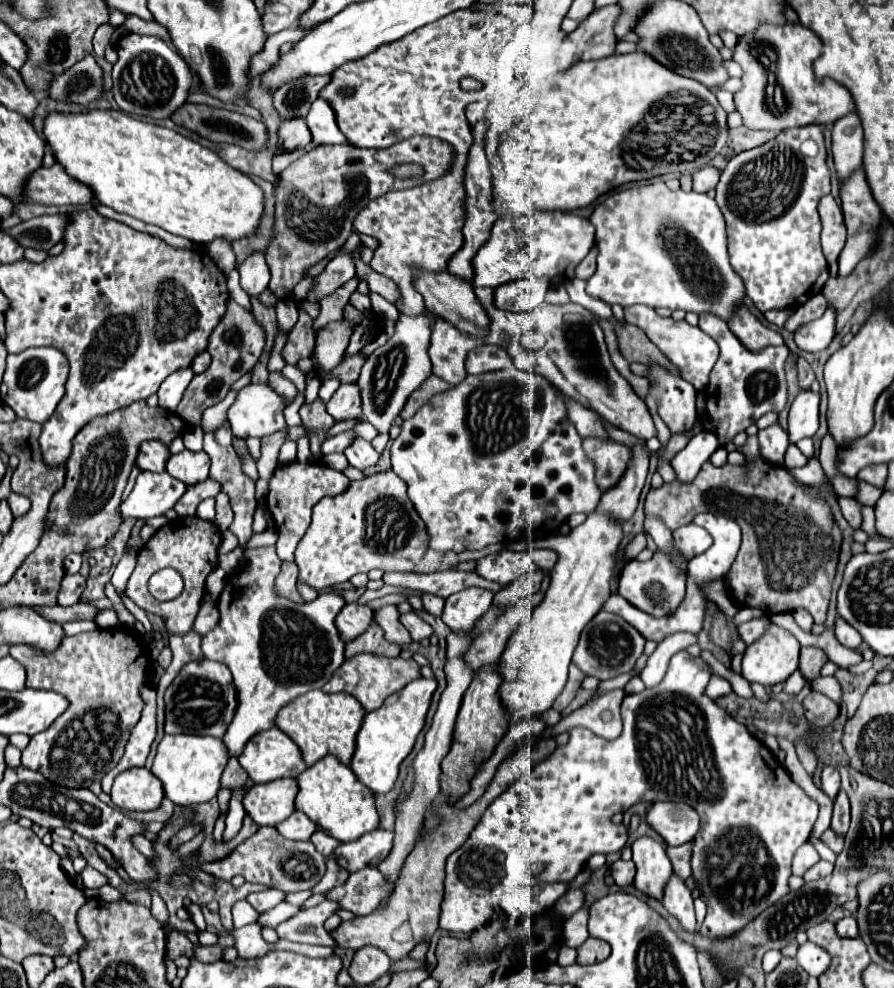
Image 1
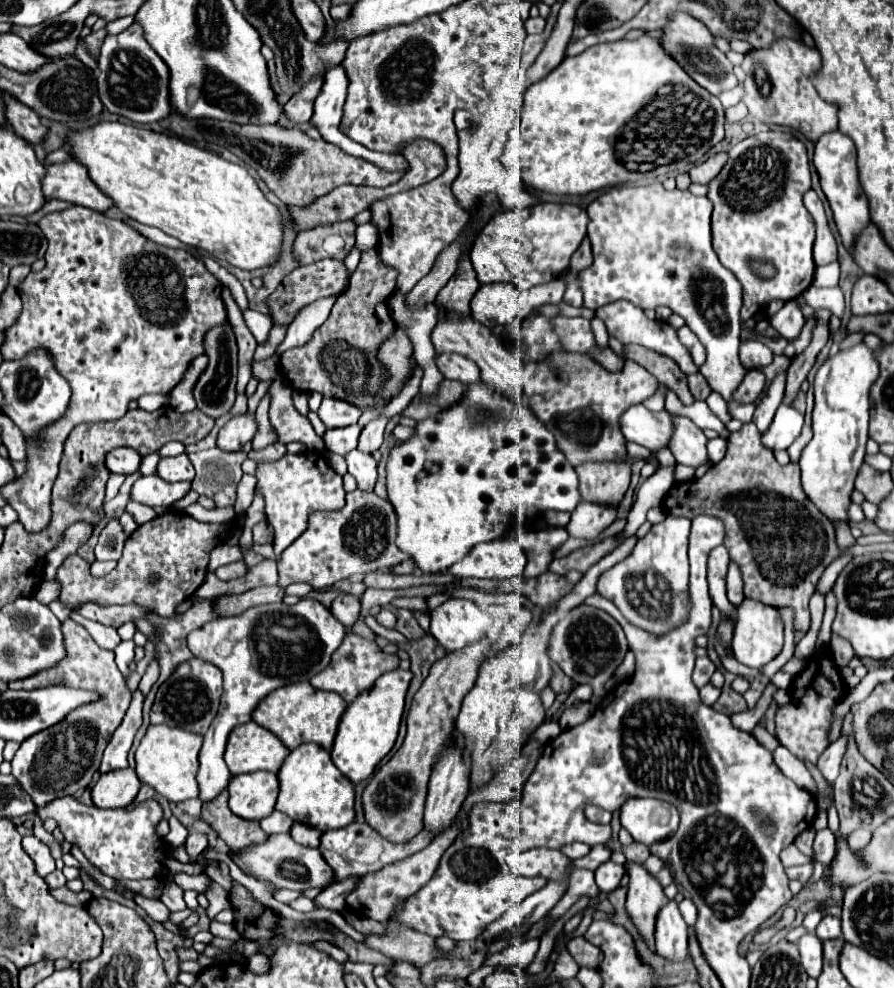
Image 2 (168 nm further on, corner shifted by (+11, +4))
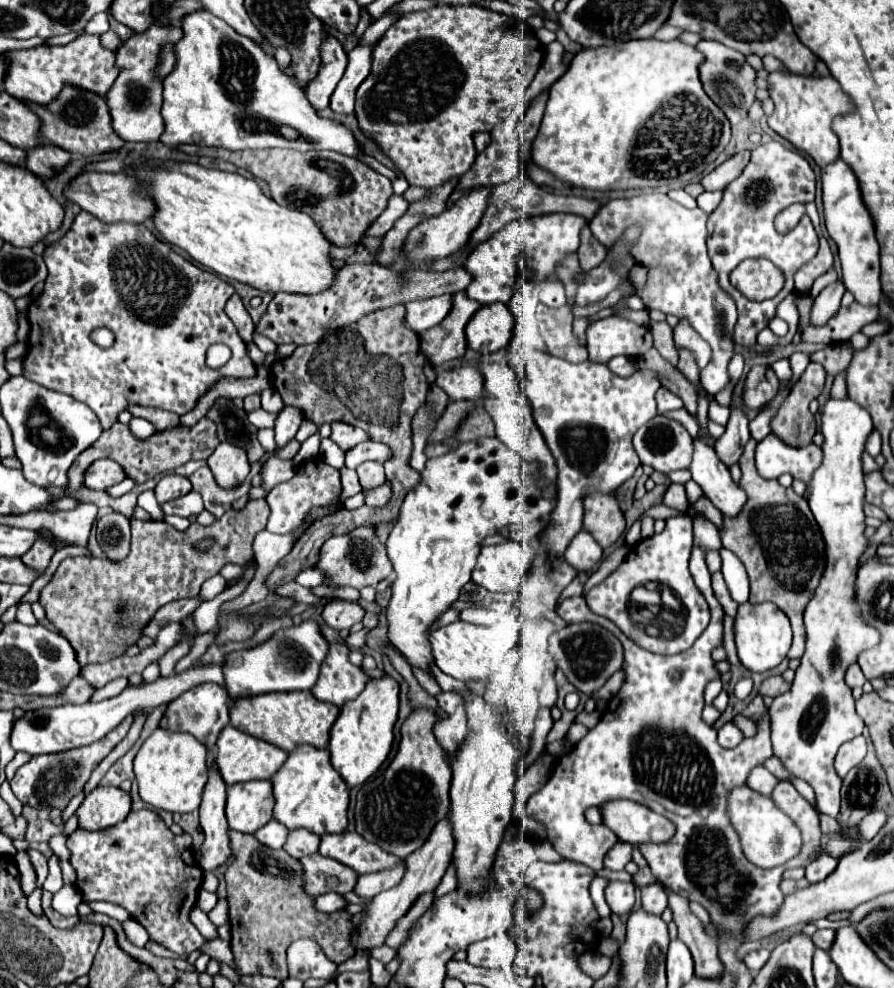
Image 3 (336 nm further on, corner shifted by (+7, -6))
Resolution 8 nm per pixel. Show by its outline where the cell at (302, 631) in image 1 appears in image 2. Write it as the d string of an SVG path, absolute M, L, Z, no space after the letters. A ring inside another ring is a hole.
M306 599L306 605L296 607L250 607L238 617L210 621L188 635L192 653L216 665L224 675L220 711L206 731L200 749L200 771L196 779L202 803L216 799L230 783L232 775L224 763L224 749L232 725L248 723L256 705L270 691L290 683L310 681L318 675L330 663L330 655L342 643L344 633L346 627L320 601ZM224 649L228 649L228 655L222 655L226 653Z

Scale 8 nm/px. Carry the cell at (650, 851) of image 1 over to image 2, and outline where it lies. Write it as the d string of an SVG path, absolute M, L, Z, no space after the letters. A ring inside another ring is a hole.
M628 863L628 871L630 871L630 883L628 883L626 911L630 915L630 921L646 941L648 949L654 951L656 917L658 911L668 903L668 899L658 881L646 869L642 869L642 865Z

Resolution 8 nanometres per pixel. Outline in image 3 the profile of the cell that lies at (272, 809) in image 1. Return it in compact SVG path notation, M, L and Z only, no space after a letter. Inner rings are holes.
M246 781L228 789L228 825L240 833L256 833L272 819L274 793L270 781Z

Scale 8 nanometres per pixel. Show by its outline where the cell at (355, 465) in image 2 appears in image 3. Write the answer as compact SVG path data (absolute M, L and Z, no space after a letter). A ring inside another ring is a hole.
M388 485L374 487L374 491L364 491L364 501L366 501L366 505L382 507L382 505L388 503L388 499L390 499L390 487L388 487Z

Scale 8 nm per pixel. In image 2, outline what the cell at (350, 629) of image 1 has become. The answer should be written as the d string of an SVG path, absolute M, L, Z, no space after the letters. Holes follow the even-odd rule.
M338 595L334 601L332 601L332 607L330 611L334 613L334 617L344 625L344 627L352 627L358 617L360 617L360 599L354 597L354 595Z

